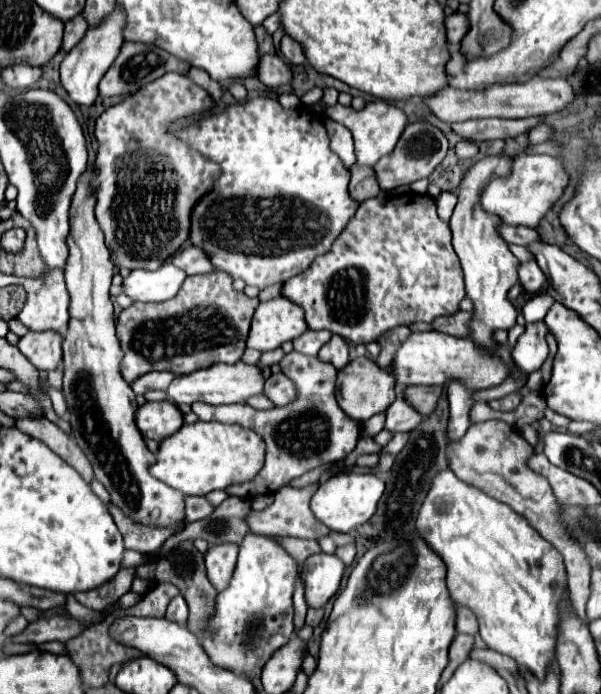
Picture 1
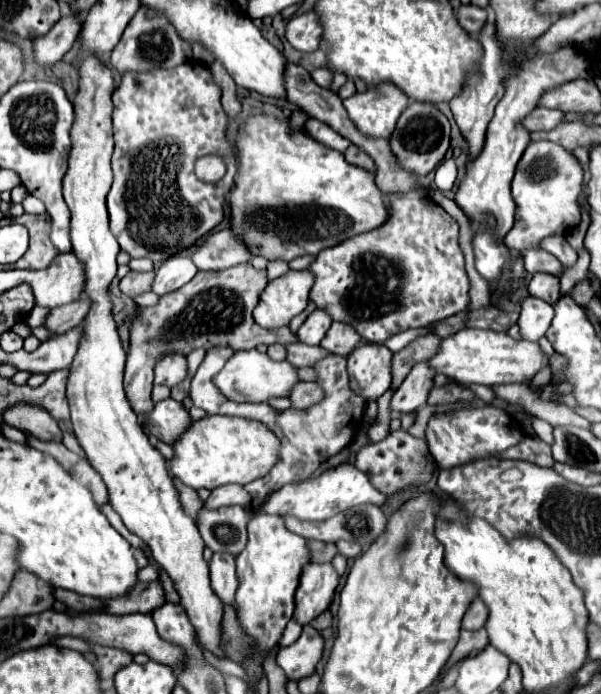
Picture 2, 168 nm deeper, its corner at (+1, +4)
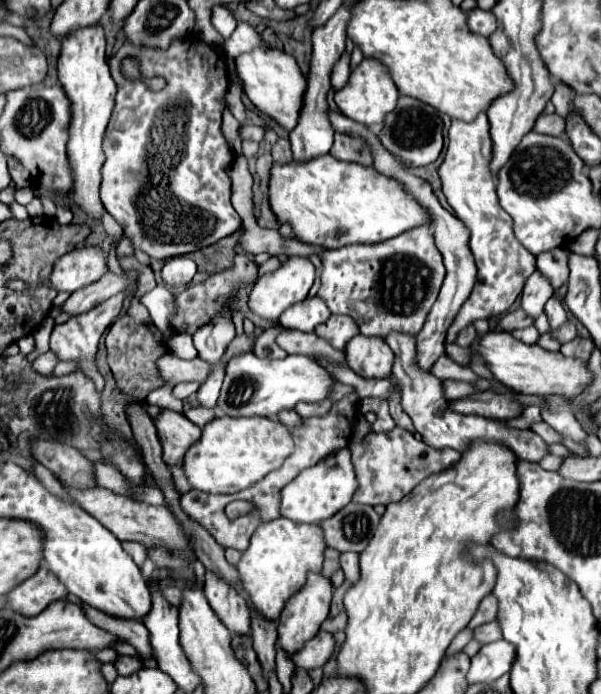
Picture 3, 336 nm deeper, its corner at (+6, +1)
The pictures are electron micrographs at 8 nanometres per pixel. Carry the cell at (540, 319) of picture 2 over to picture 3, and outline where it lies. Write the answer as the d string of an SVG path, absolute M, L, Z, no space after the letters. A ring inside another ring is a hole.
M538 270L526 280L522 290L522 310L528 316L538 318L544 310L546 300L554 294L554 288L546 276L542 276Z

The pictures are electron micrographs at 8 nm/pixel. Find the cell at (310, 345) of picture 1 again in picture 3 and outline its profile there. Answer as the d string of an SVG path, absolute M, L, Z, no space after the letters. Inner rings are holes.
M306 296L302 302L290 306L286 312L282 312L278 322L292 330L312 332L314 326L328 320L328 316L330 316L330 310L320 296Z

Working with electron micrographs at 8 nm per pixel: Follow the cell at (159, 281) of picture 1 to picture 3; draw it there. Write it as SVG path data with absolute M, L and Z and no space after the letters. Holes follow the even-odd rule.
M186 256L170 258L162 268L162 278L164 278L166 286L170 286L174 290L188 286L192 282L194 274L196 274L196 262Z

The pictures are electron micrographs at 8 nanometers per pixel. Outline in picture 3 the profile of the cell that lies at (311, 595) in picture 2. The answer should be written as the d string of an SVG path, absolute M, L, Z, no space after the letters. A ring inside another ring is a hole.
M310 576L310 582L306 584L306 588L302 588L296 596L292 596L288 600L288 604L284 606L280 618L278 618L278 644L282 646L282 650L286 654L290 654L290 658L308 642L312 640L318 630L320 624L326 620L328 616L328 608L330 608L330 600L332 600L332 584L330 580L326 580L324 576Z

